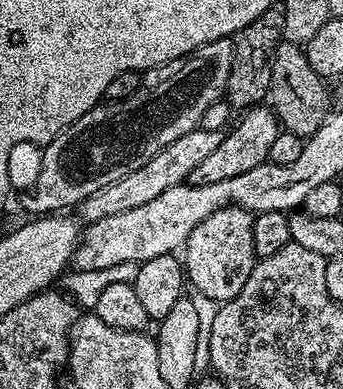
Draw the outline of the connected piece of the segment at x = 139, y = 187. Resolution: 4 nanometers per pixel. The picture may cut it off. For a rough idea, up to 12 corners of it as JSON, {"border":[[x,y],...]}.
{"border":[[199,126],[78,204],[85,224],[138,209],[222,145]]}

